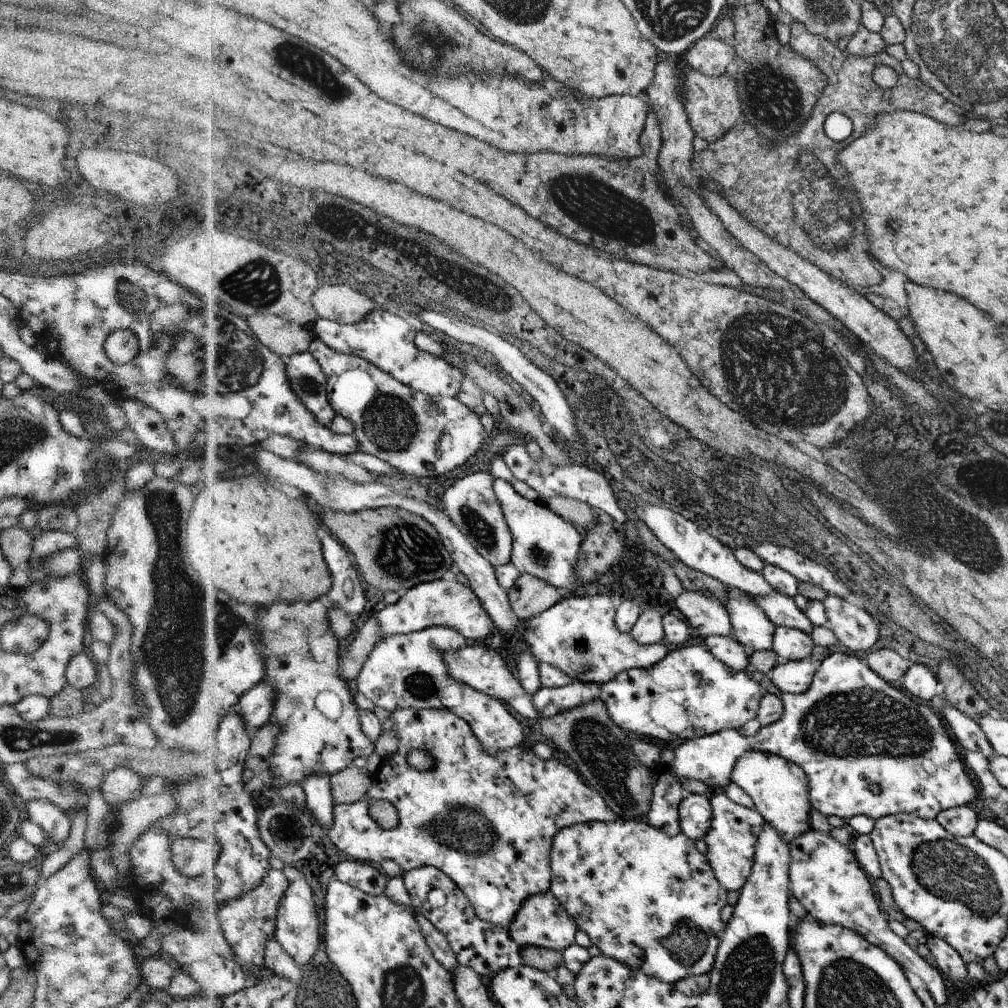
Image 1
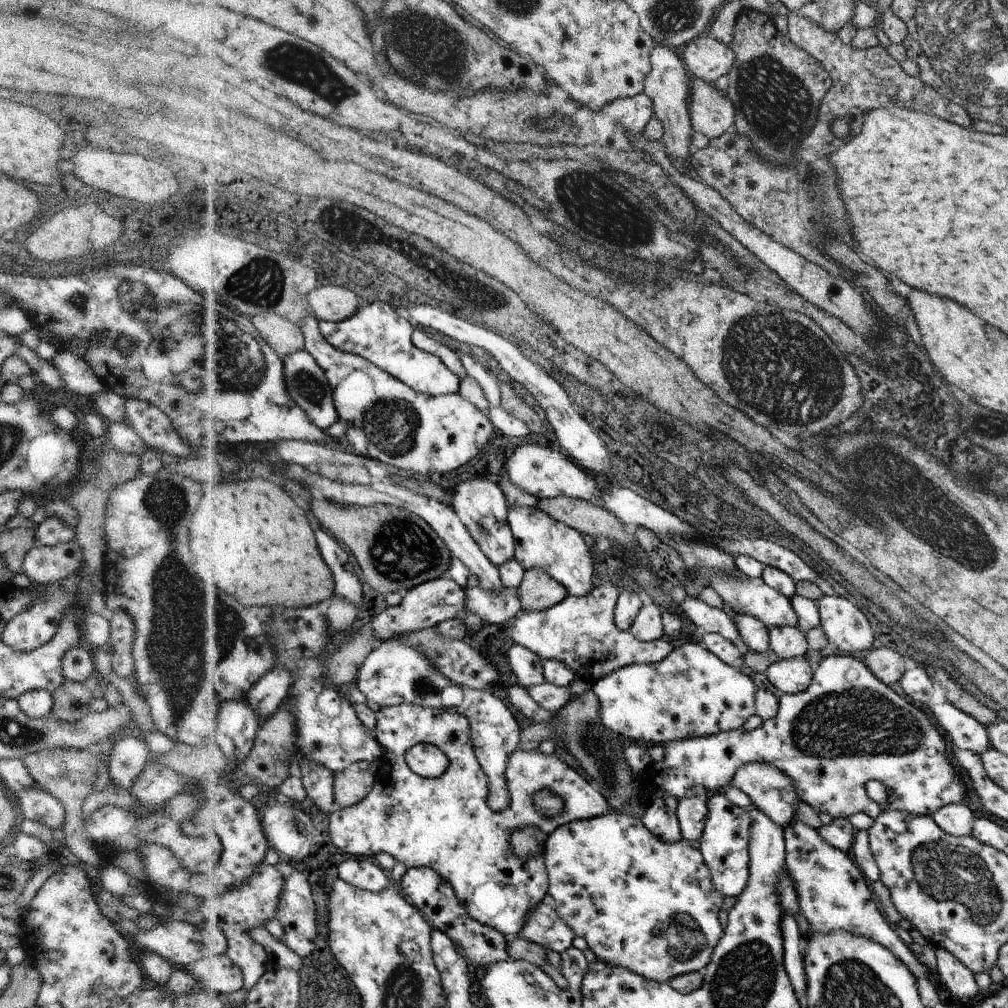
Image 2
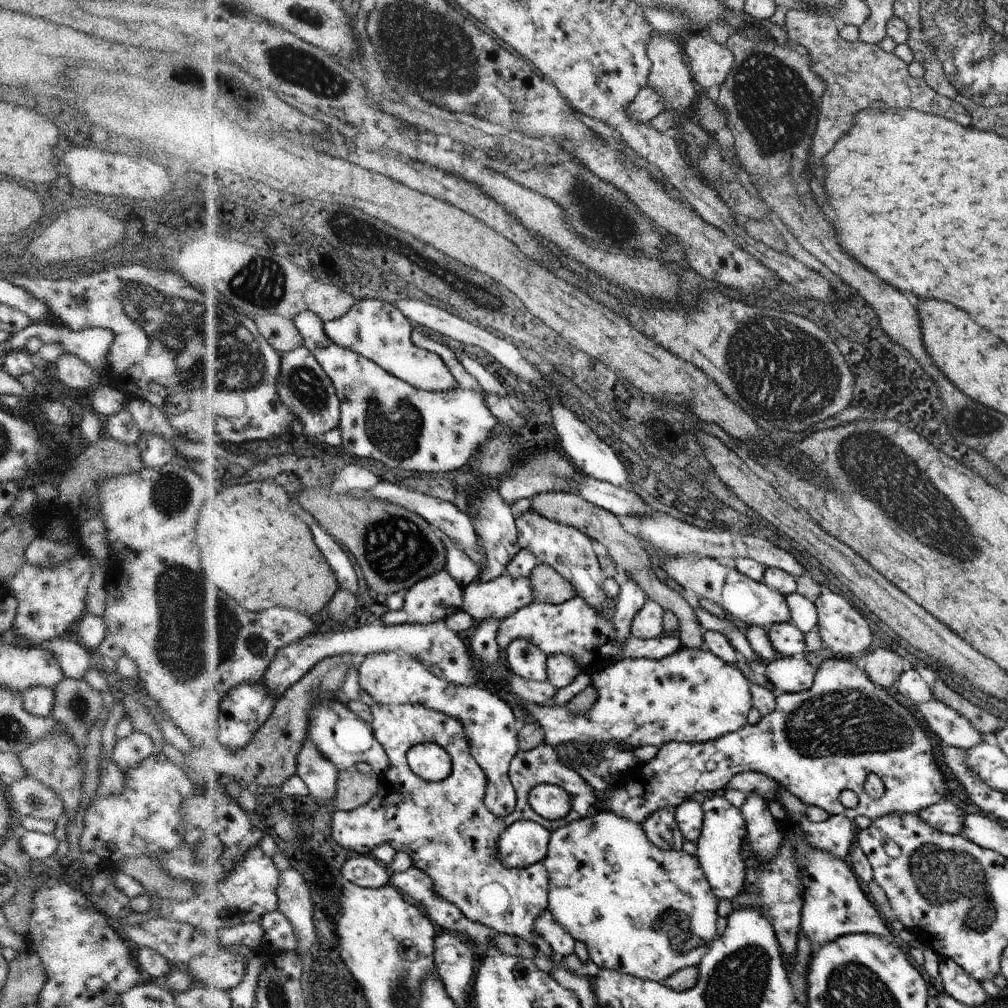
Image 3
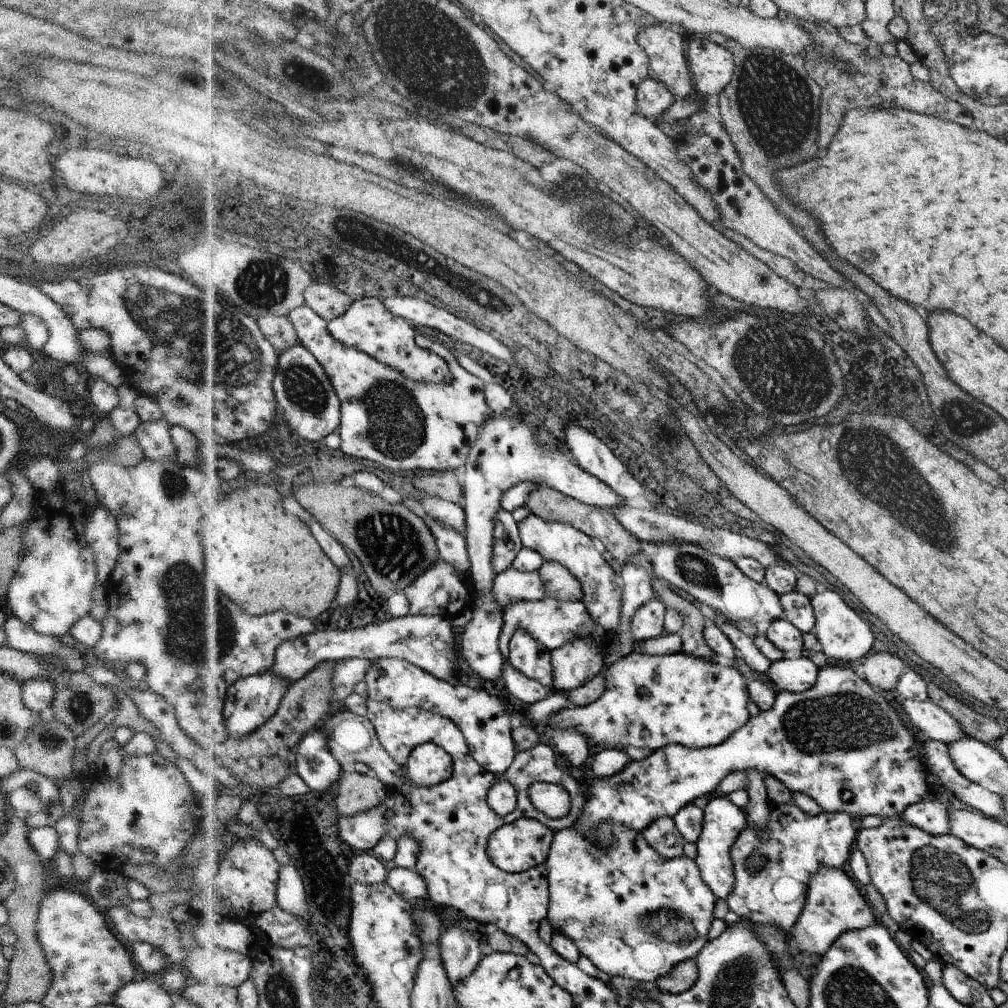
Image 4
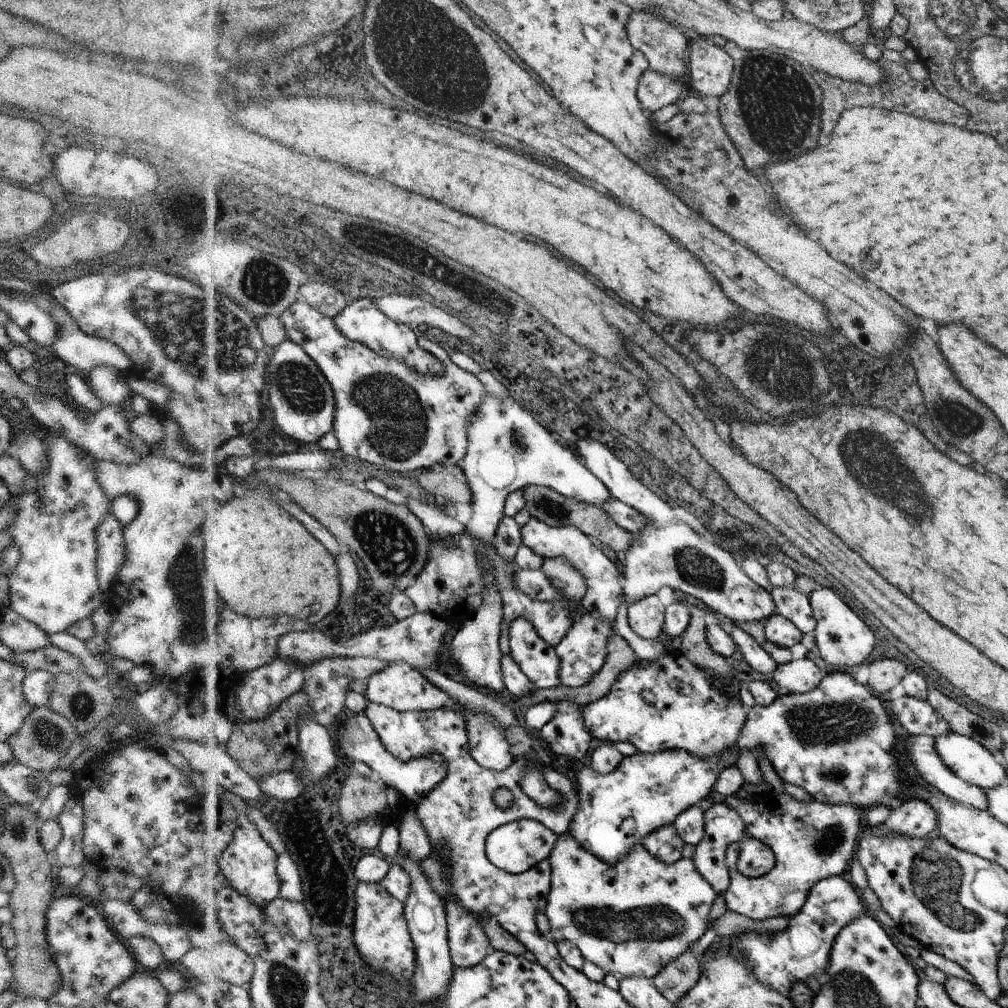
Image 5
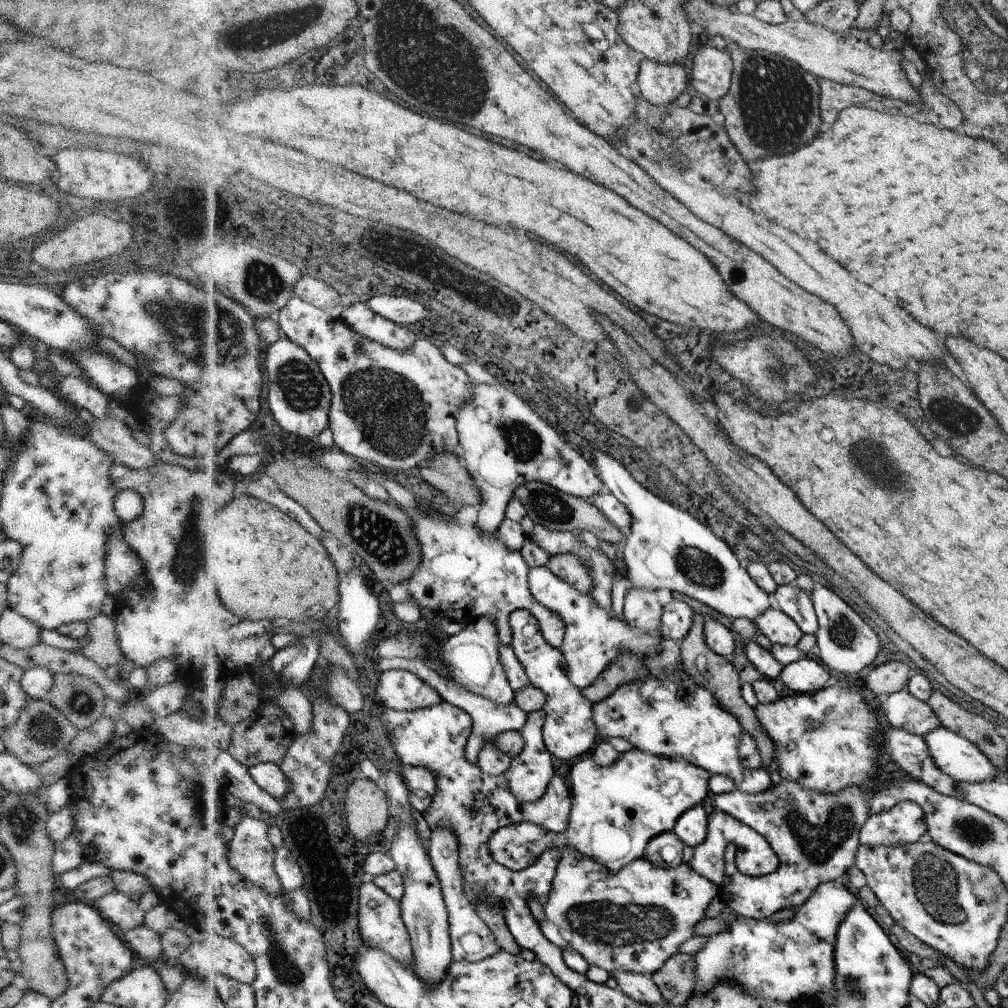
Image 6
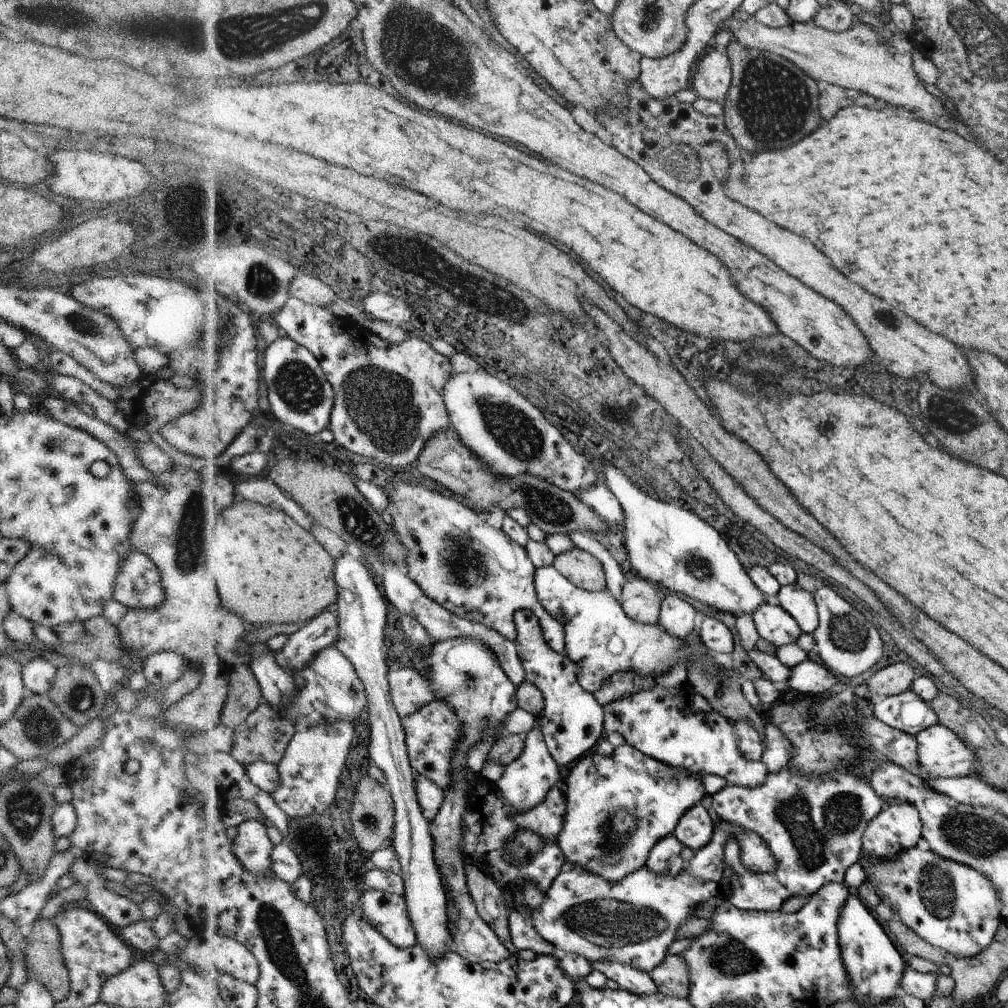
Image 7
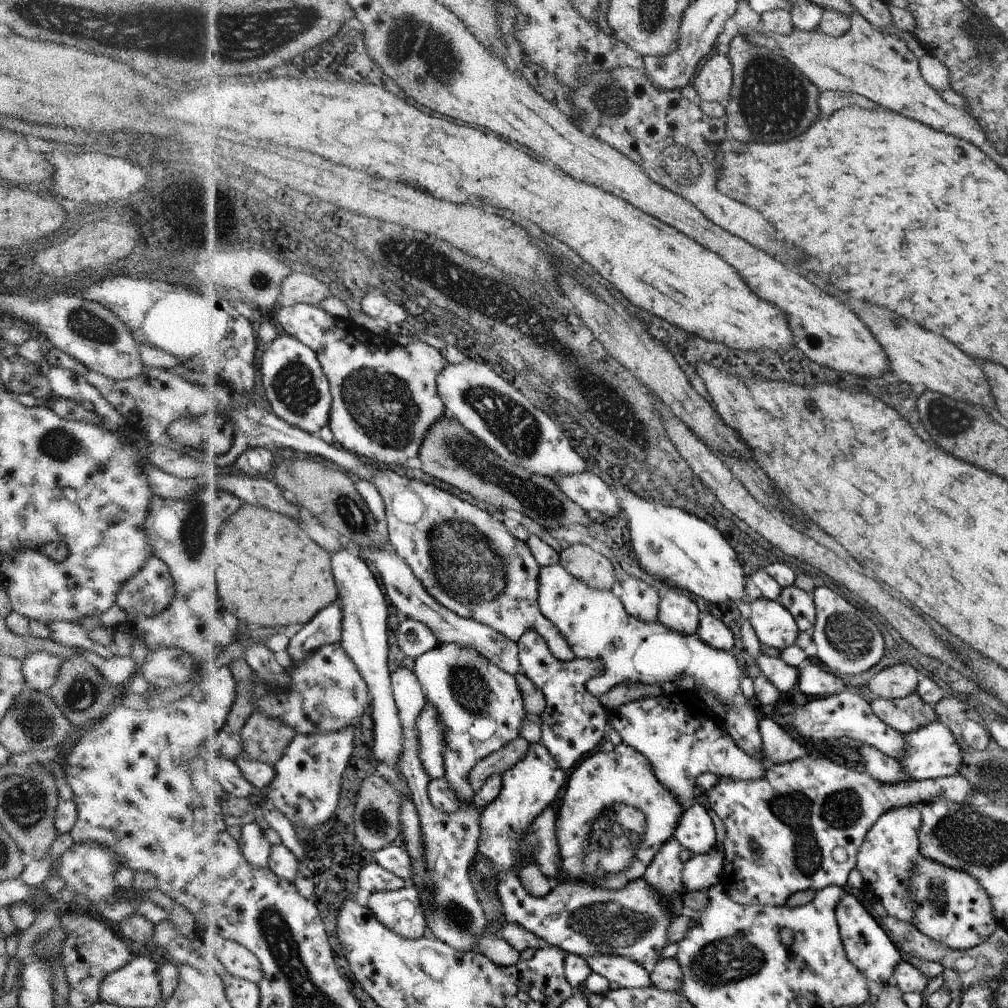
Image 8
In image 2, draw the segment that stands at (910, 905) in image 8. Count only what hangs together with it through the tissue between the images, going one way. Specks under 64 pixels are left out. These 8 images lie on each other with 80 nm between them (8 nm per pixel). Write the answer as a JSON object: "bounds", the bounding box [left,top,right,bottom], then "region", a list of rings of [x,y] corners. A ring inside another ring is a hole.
{"bounds":[932,801,975,837],"region":[[[966,801],[946,805],[932,817],[944,832],[955,837],[965,837],[973,831],[975,817],[972,810],[966,806]]]}

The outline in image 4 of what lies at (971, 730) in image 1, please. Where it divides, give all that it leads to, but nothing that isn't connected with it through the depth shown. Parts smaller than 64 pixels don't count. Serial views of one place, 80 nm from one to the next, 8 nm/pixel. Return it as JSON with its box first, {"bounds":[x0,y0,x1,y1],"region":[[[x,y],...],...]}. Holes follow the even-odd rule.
{"bounds":[900,698,970,745],"region":[[[930,698],[925,701],[900,699],[900,707],[910,719],[911,726],[919,732],[920,738],[940,741],[947,745],[970,738],[962,725]]]}

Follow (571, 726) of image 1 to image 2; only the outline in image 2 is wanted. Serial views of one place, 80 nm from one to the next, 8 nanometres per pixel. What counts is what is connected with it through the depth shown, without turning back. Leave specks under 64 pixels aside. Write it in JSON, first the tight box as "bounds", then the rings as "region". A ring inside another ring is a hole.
{"bounds":[519,689,639,814],"region":[[[590,689],[581,696],[570,700],[566,706],[561,708],[552,720],[543,720],[541,723],[534,723],[520,732],[519,749],[526,752],[537,750],[546,738],[552,734],[560,734],[562,740],[573,756],[580,762],[584,772],[588,774],[591,783],[595,784],[602,797],[616,813],[629,814],[630,798],[636,796],[639,785],[637,774],[630,770],[630,766],[624,760],[622,750],[628,743],[618,734],[611,734],[600,720],[600,704],[596,694]]]}

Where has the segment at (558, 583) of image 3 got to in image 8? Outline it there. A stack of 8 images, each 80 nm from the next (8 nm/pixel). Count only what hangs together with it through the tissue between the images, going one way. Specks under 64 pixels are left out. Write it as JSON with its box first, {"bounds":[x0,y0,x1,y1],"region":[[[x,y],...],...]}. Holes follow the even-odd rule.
{"bounds":[558,543,614,591],"region":[[[576,543],[562,549],[558,563],[590,588],[607,591],[614,584],[612,564],[589,546]]]}

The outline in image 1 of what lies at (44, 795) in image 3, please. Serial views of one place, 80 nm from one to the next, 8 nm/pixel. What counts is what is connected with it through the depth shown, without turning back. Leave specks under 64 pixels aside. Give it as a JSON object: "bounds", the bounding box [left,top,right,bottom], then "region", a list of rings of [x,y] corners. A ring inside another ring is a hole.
{"bounds":[26,801,71,848],"region":[[[30,801],[26,803],[28,819],[47,834],[47,848],[63,846],[64,841],[70,836],[71,821],[68,815],[50,801]]]}

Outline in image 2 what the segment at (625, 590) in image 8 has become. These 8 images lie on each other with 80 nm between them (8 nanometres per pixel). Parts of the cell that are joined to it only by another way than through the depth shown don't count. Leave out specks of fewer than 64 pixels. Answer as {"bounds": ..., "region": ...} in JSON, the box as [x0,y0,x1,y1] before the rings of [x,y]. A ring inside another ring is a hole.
{"bounds":[628,600,664,642],"region":[[[652,600],[646,602],[628,631],[642,642],[652,642],[662,638],[664,636],[662,610],[662,607]]]}

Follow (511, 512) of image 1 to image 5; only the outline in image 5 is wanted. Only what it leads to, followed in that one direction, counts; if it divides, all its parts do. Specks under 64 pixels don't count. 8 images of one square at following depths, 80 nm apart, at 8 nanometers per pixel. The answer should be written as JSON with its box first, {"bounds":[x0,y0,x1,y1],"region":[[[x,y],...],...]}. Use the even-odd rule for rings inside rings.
{"bounds":[521,516,624,625],"region":[[[531,516],[528,523],[521,527],[521,537],[524,545],[530,547],[544,559],[564,559],[569,561],[585,577],[585,583],[588,585],[585,598],[581,599],[583,608],[592,616],[602,620],[602,622],[609,622],[611,625],[614,625],[624,594],[622,575],[618,573],[615,563],[608,560],[588,540],[588,535],[575,526],[554,527]]]}

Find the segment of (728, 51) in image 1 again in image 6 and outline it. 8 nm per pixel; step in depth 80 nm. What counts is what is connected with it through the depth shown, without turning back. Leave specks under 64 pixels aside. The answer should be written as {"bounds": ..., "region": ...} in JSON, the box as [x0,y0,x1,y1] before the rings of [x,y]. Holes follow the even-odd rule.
{"bounds":[690,41,733,101],"region":[[[704,41],[694,52],[691,68],[690,84],[698,94],[713,101],[728,94],[732,86],[733,59],[727,50],[718,50]]]}

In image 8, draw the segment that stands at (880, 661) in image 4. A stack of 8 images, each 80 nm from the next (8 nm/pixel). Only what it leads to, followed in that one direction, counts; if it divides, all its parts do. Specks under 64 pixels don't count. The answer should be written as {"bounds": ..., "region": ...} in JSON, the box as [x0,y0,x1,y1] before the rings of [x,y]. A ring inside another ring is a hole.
{"bounds":[867,664,918,699],"region":[[[898,664],[881,670],[869,682],[867,687],[874,696],[901,699],[915,692],[918,672],[910,664]]]}

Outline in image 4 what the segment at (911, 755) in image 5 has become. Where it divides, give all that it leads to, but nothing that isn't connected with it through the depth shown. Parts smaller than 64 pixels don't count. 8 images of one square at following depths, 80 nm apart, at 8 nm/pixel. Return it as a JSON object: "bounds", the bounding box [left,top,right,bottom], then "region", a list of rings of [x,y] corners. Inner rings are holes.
{"bounds":[922,739,1004,818],"region":[[[927,739],[922,742],[923,763],[932,776],[936,776],[946,787],[946,798],[951,802],[962,801],[976,808],[987,817],[1004,818],[1003,796],[994,794],[982,785],[966,778],[954,764],[946,743]]]}

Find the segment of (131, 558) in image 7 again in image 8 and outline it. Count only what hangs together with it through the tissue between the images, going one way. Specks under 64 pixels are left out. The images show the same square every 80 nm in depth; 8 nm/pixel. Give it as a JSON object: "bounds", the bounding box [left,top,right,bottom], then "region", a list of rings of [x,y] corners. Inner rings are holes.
{"bounds":[115,555,174,616],"region":[[[152,555],[136,574],[125,580],[115,604],[124,609],[127,616],[156,616],[170,604],[174,591],[168,565]]]}

